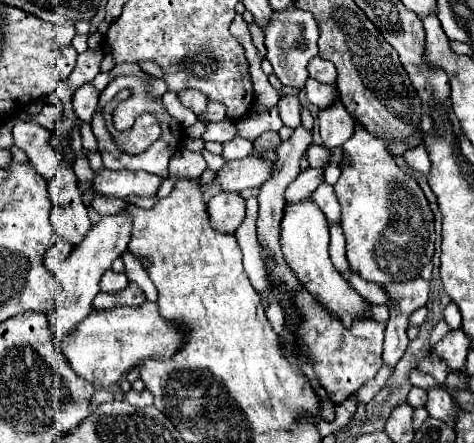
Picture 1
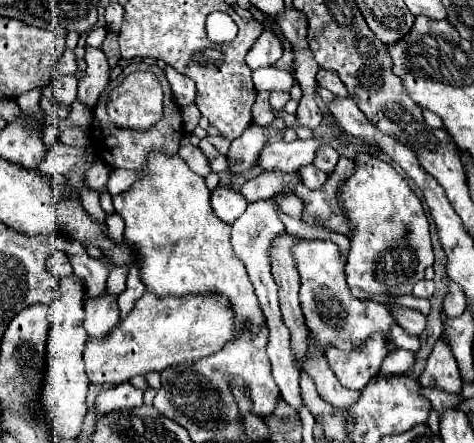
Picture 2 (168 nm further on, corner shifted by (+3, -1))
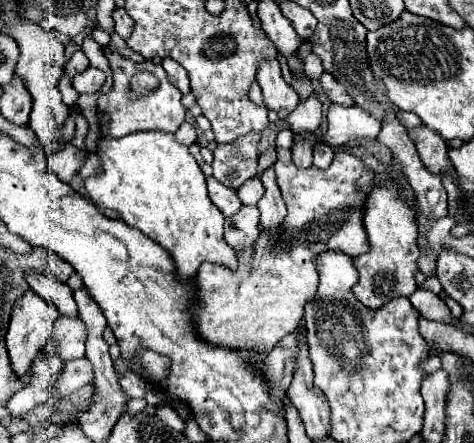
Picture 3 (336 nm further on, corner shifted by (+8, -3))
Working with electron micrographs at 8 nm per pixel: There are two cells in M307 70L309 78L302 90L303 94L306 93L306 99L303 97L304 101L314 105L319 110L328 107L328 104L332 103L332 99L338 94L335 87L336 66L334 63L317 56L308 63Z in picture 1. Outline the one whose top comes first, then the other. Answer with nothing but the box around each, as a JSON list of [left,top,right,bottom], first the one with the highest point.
[[307,56,337,86],[302,78,338,110]]

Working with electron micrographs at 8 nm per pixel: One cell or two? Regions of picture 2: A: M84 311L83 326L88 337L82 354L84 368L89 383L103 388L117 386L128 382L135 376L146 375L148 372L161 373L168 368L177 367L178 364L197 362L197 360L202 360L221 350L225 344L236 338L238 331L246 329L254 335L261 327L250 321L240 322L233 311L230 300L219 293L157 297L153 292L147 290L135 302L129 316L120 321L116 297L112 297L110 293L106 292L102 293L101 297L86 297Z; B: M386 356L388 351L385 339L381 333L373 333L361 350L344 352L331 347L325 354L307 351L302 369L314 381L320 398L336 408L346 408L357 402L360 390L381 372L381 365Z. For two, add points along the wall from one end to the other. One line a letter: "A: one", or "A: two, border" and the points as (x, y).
A: two, border (120, 322), (103, 338), (88, 340)
B: two, border (325, 354), (334, 376), (346, 387), (359, 391)

